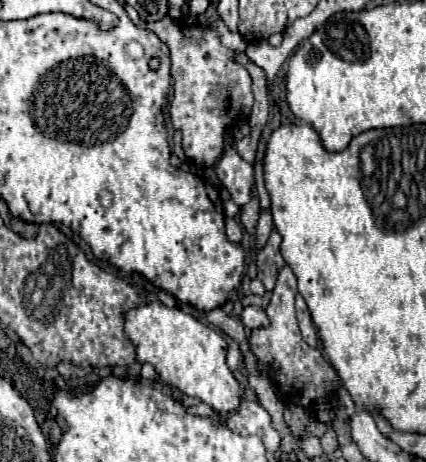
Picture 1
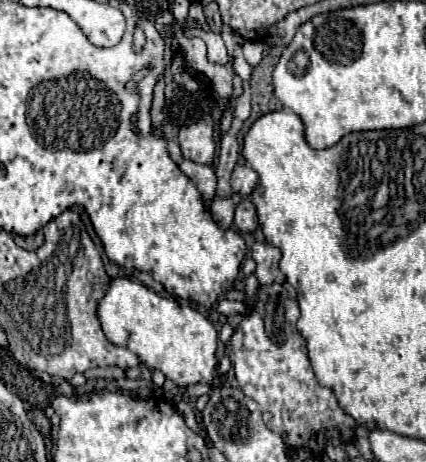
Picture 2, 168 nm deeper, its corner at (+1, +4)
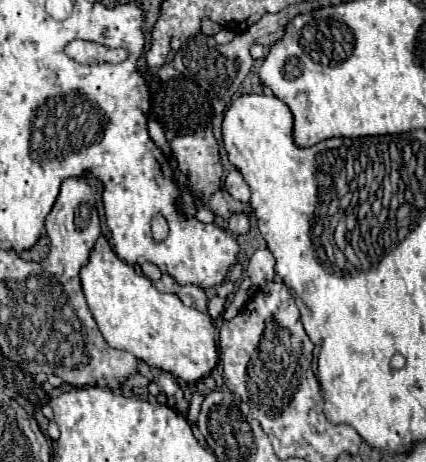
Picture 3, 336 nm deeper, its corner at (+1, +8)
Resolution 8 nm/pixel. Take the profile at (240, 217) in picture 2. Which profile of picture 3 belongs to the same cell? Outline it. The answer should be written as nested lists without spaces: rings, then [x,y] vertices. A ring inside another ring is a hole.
[[[233,214],[229,220],[227,220],[227,228],[231,234],[239,236],[239,234],[245,234],[249,230],[249,216],[247,214]]]

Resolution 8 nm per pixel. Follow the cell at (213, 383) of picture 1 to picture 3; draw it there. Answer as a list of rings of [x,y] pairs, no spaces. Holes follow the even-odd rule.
[[[103,234],[81,268],[81,288],[109,346],[131,352],[137,360],[171,372],[185,382],[197,382],[215,368],[219,356],[211,316],[185,306],[175,294],[159,292],[145,274],[115,256]]]

